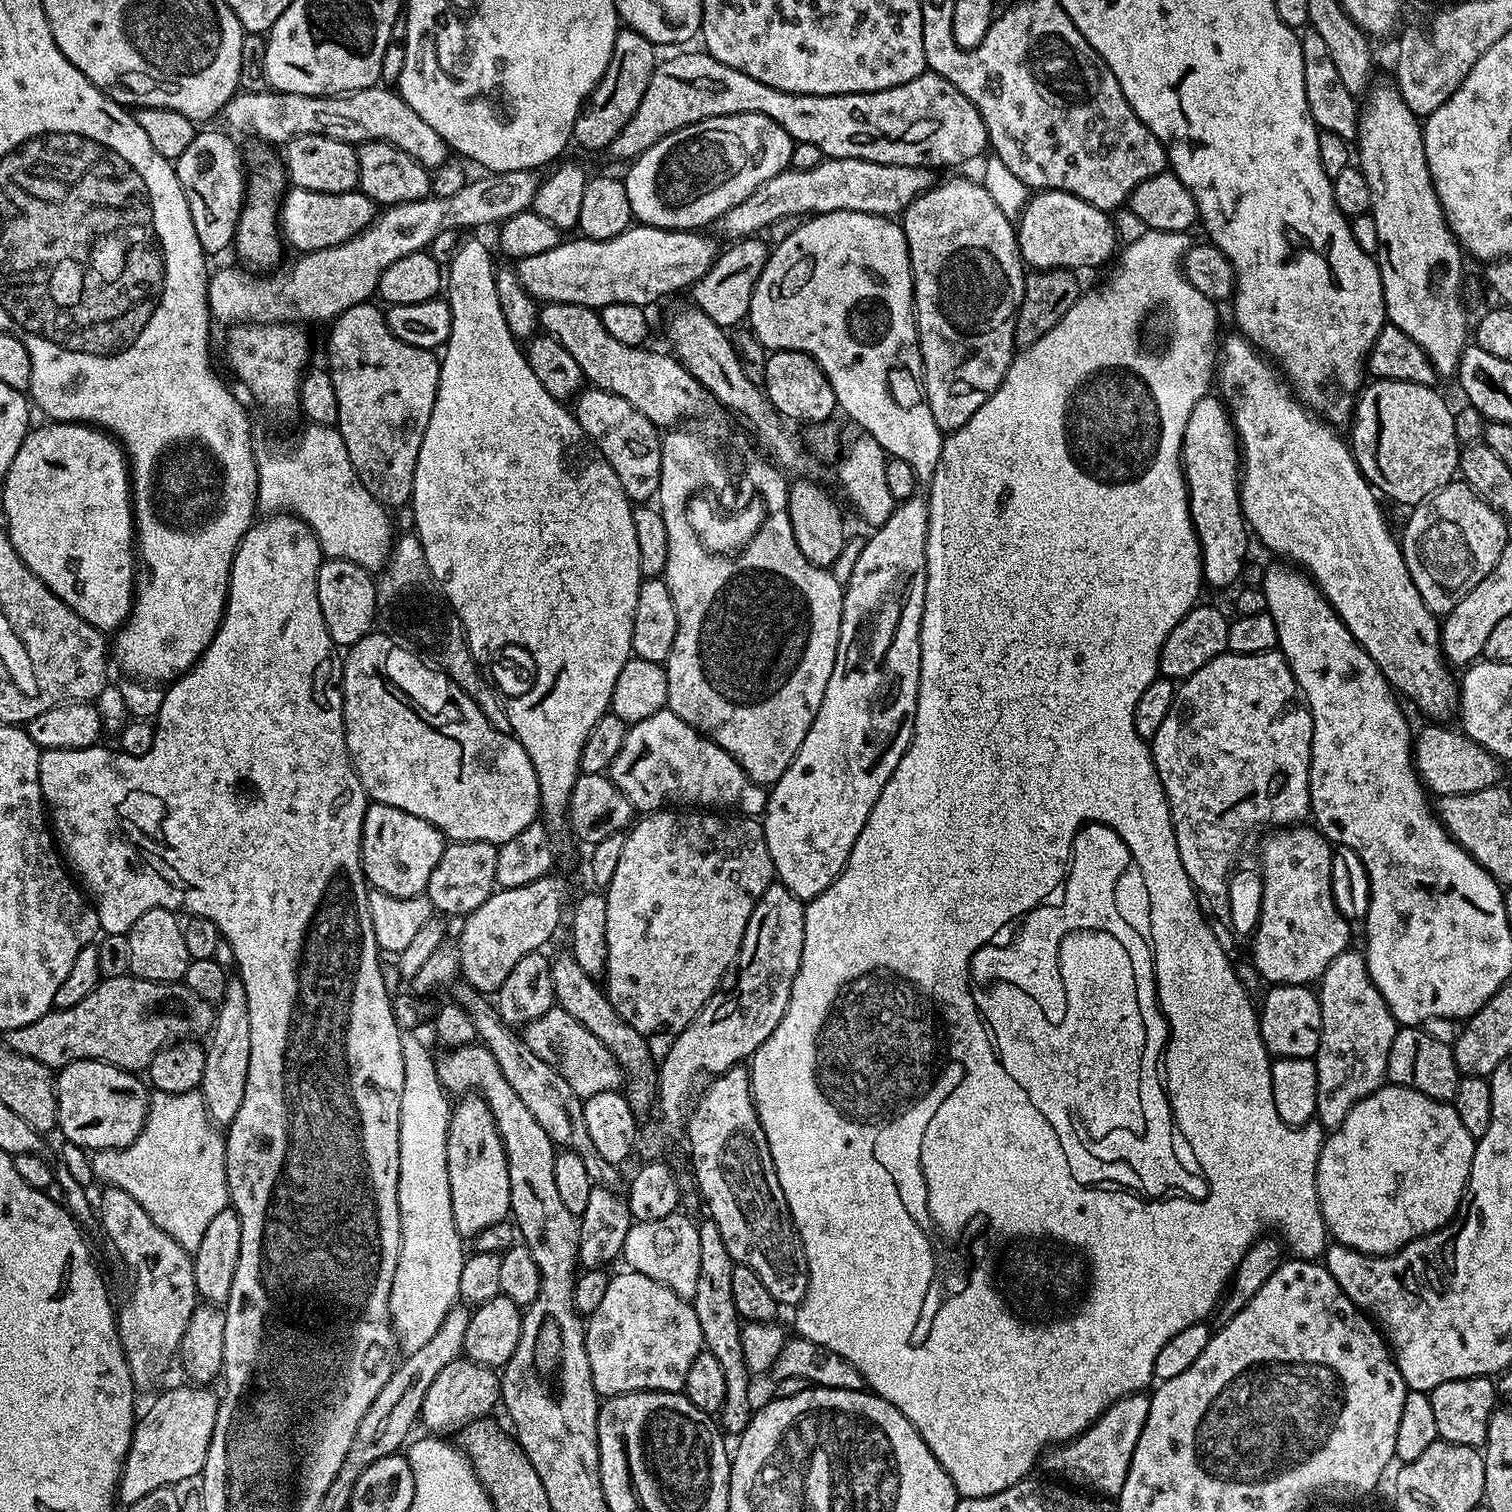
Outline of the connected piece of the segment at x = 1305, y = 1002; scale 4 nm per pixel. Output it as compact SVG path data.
M1277 984L1267 990L1269 992L1264 996L1264 1005L1259 1005L1258 1008L1262 1042L1273 1057L1311 1061L1318 1050L1322 1034L1319 995L1303 984Z

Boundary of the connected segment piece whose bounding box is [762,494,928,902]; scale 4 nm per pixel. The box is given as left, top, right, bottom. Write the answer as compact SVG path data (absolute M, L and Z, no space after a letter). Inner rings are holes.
M917 494L910 500L901 500L893 507L890 518L875 529L873 536L869 535L865 542L865 549L855 563L854 572L847 587L844 588L844 613L840 623L840 641L834 662L834 674L830 674L830 682L826 682L826 694L822 698L822 706L818 706L818 714L806 734L802 738L802 746L798 746L798 754L790 762L790 766L778 778L776 784L771 785L768 792L768 807L762 813L764 837L766 846L770 850L772 867L779 883L790 890L799 900L805 902L813 900L822 894L838 879L840 871L848 864L854 842L858 842L858 834L862 834L862 826L866 826L866 818L870 818L870 810L874 810L874 802L882 794L886 782L894 774L902 754L908 749L912 740L912 727L916 717L916 699L920 685L920 623L924 609L924 595L926 594L926 538L928 537L928 502L923 495Z

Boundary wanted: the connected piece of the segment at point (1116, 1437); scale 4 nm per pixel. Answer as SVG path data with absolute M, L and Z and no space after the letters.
M1145 1393L1123 1396L1116 1400L1082 1435L1065 1445L1049 1449L1043 1455L1042 1464L1077 1487L1104 1496L1119 1495L1129 1472L1134 1448L1141 1437L1146 1418L1149 1417L1149 1402L1150 1398Z

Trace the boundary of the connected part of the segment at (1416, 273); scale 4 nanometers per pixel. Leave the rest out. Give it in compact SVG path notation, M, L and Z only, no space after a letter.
M1388 82L1388 84L1373 83L1369 87L1366 95L1363 97L1362 107L1358 112L1358 119L1359 128L1356 132L1354 148L1355 151L1356 148L1360 151L1358 167L1360 173L1366 178L1366 186L1370 186L1370 206L1372 207L1370 214L1374 218L1374 227L1378 230L1378 250L1374 254L1374 259L1380 268L1382 294L1384 295L1384 315L1387 323L1398 326L1398 330L1402 330L1402 334L1410 334L1410 338L1414 338L1414 342L1418 342L1418 346L1422 346L1422 350L1426 350L1430 362L1436 367L1437 377L1455 377L1456 367L1460 361L1460 351L1465 348L1470 340L1470 320L1468 324L1468 316L1464 313L1464 304L1460 301L1460 256L1462 257L1462 249L1456 242L1455 234L1448 228L1448 223L1444 217L1444 207L1440 204L1438 194L1432 185L1430 170L1426 162L1424 130L1421 121L1412 113L1410 106L1406 106L1406 102L1402 102L1402 94L1396 88L1395 83L1392 82Z

